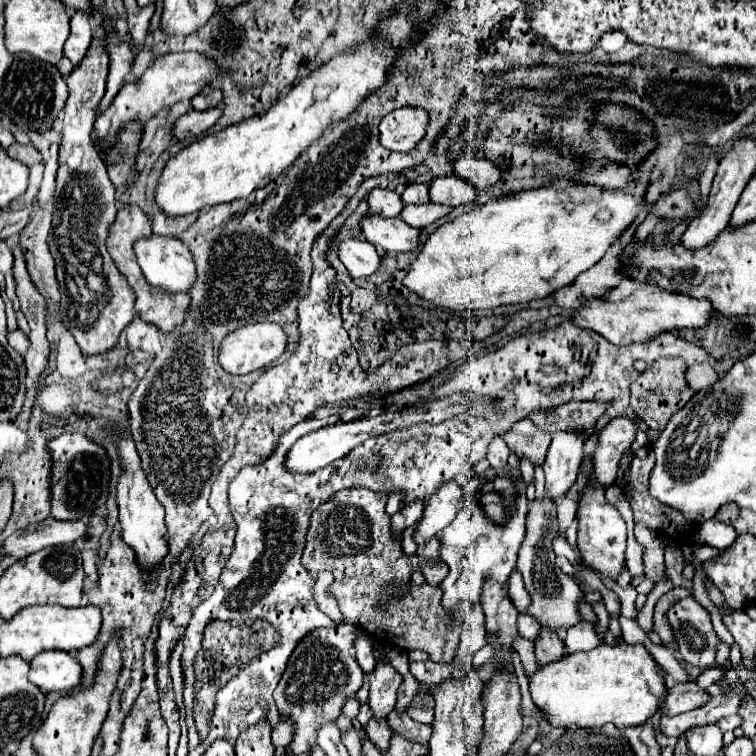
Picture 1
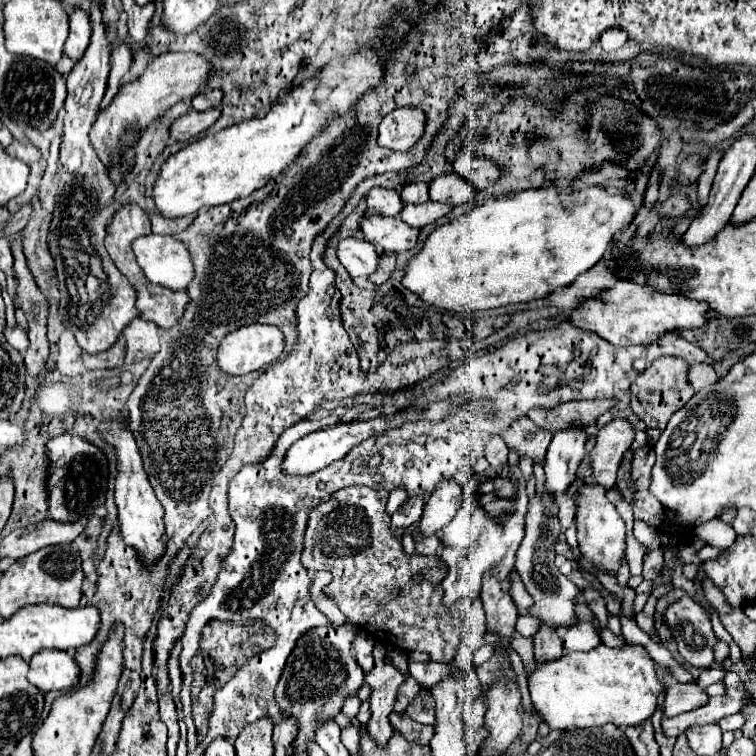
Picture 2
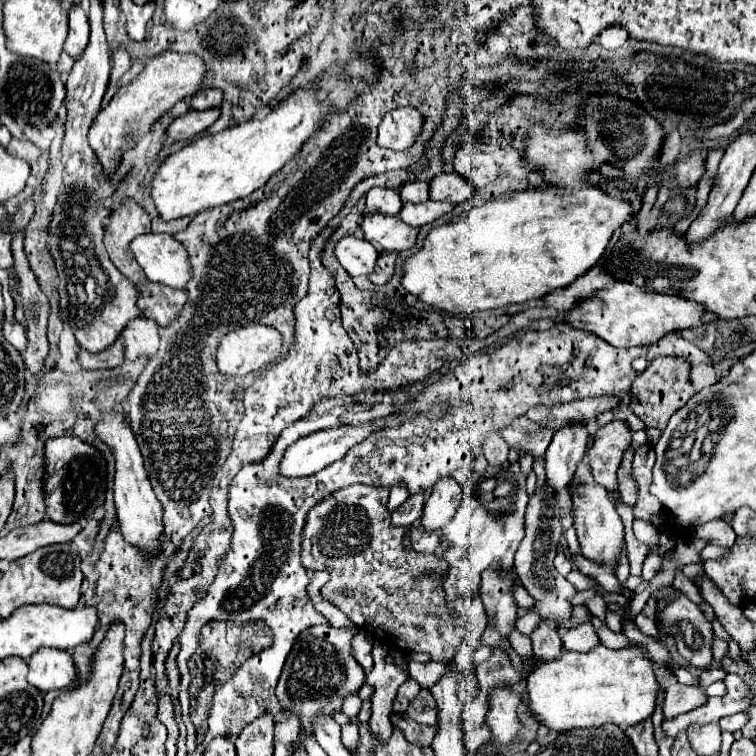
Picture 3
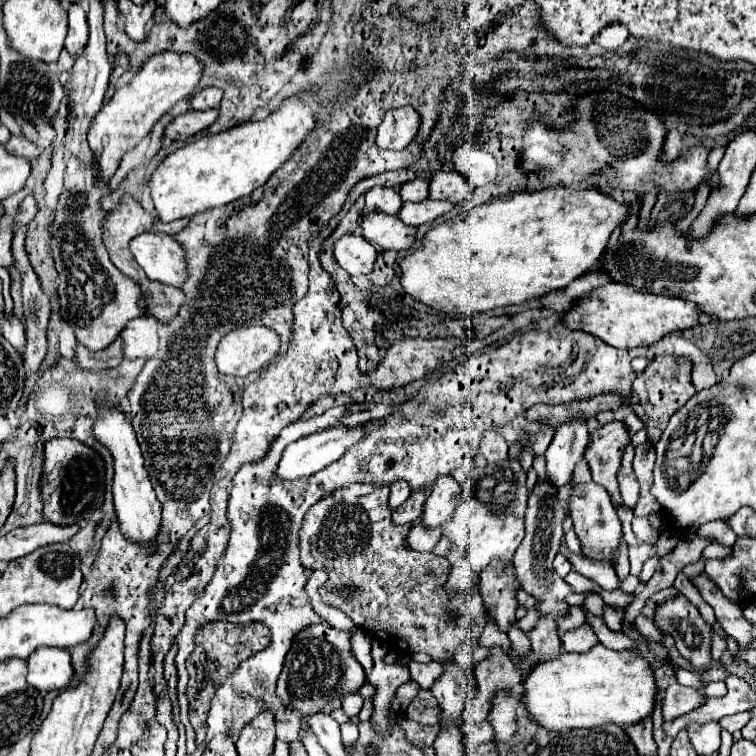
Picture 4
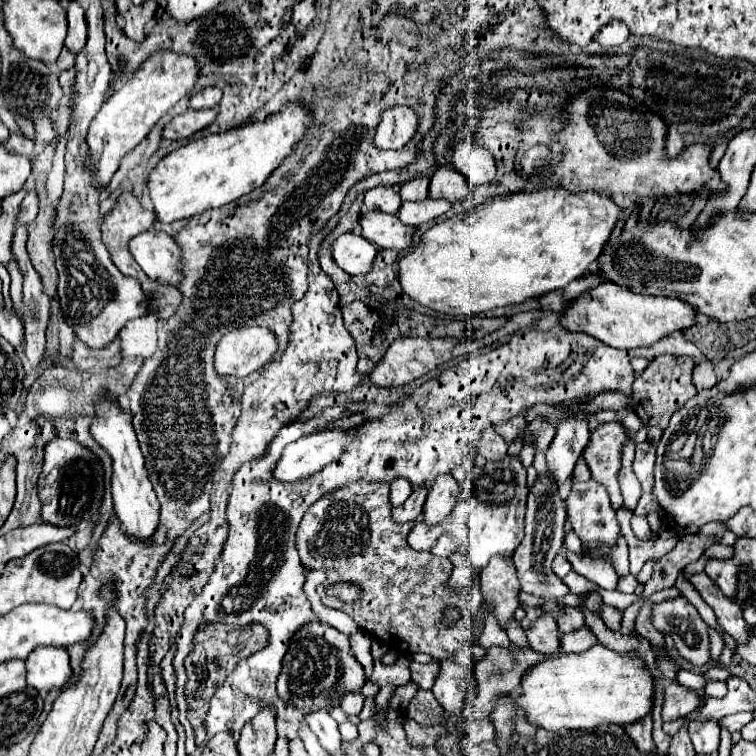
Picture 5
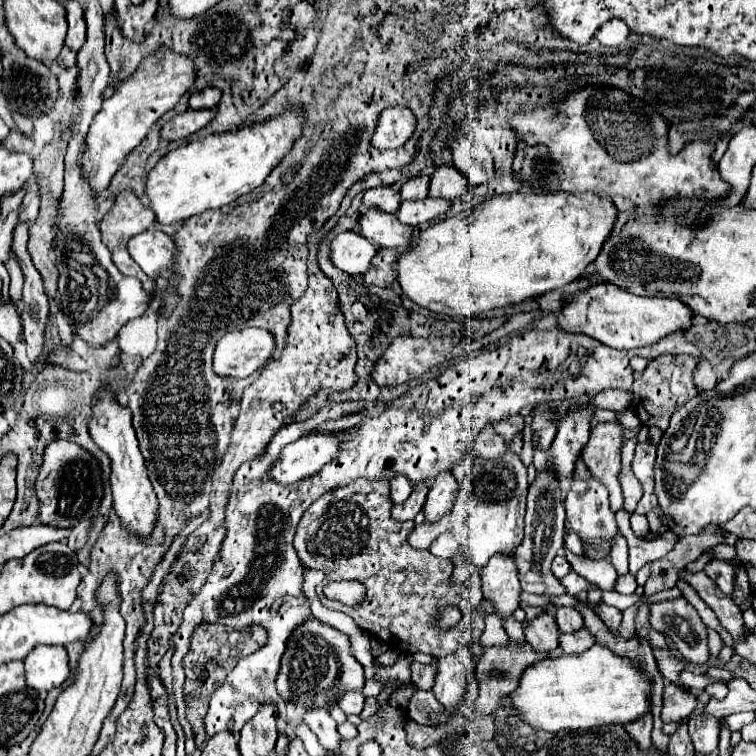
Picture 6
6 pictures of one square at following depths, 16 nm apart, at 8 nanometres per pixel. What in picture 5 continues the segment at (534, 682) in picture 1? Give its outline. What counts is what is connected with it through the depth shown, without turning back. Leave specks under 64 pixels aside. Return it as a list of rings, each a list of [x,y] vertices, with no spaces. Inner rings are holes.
[[[594,646],[582,654],[546,658],[528,668],[514,700],[528,722],[548,732],[558,732],[602,724],[632,724],[632,720],[640,720],[652,710],[652,688],[652,676],[642,660]]]

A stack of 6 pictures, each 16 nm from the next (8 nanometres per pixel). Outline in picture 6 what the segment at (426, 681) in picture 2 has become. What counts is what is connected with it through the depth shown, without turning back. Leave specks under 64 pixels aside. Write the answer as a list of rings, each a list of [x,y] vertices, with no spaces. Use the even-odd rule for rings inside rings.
[[[412,664],[412,684],[418,690],[432,690],[434,684],[434,674],[436,674],[436,664]]]

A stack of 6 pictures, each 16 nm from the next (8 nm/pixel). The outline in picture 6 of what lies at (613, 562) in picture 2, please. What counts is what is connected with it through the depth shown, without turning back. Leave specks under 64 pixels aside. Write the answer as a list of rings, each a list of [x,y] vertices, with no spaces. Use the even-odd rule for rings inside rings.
[[[570,476],[570,490],[564,498],[566,522],[578,532],[582,540],[606,538],[614,540],[618,526],[608,504],[608,490],[594,476]]]

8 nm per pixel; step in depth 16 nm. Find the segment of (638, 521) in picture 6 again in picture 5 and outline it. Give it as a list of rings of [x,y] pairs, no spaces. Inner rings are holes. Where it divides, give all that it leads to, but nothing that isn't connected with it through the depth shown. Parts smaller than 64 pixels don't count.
[[[632,516],[632,530],[640,540],[656,540],[656,532],[650,530],[646,516]]]

